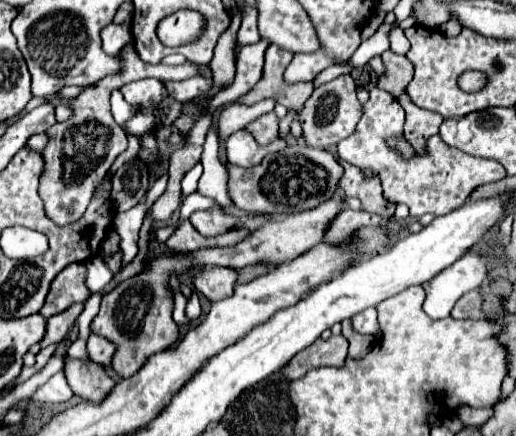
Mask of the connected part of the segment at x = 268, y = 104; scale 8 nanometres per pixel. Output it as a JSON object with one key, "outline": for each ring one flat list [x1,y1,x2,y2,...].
{"outline":[[266,98,262,102,256,102,252,106,246,104,230,104,220,112,220,122,218,122,218,132,222,142,226,142,226,138,238,130,242,130,250,120,256,120,268,112,272,112,276,105,274,98]]}

